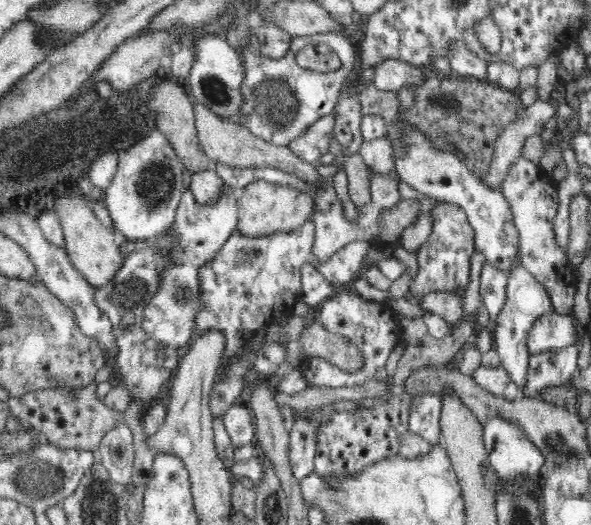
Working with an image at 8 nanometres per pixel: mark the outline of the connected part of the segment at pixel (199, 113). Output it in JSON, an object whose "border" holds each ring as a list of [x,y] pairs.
{"border":[[[193,100],[195,121],[197,124],[197,135],[200,140],[202,153],[205,153],[213,163],[226,163],[232,167],[274,167],[288,174],[296,174],[313,189],[320,187],[322,176],[316,169],[316,164],[302,161],[296,157],[288,147],[270,145],[268,141],[255,136],[248,128],[228,119],[219,119],[218,115],[210,111],[210,108],[203,107]]]}

